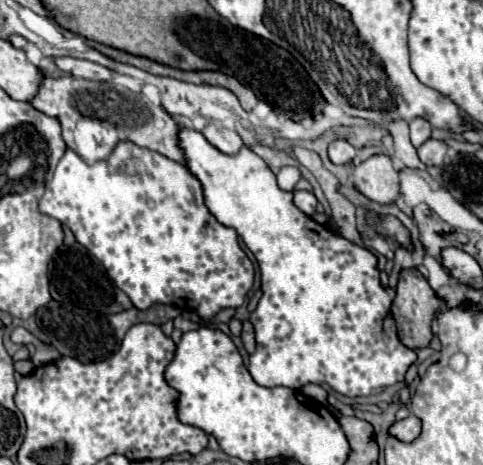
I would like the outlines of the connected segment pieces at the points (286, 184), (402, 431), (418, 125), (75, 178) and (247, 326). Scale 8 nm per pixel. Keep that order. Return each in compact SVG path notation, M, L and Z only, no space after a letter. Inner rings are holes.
M286 166L286 168L282 168L280 172L278 172L278 186L282 188L282 190L294 190L294 186L296 186L296 182L300 180L302 176L300 176L300 172L298 172L298 168L294 168L294 166Z
M410 414L406 420L398 420L390 426L390 434L396 436L398 440L402 440L402 442L416 440L420 430L422 430L422 422L414 414Z
M414 118L410 122L410 138L412 138L412 144L418 148L422 142L426 142L430 138L430 130L432 130L432 126L424 118Z
M128 140L126 142L118 142L116 148L114 148L114 152L106 160L100 160L100 162L96 162L92 166L86 164L74 150L66 150L66 154L62 156L62 160L56 166L52 182L46 186L46 192L40 198L40 212L46 214L46 216L52 216L56 220L60 220L62 224L66 224L74 232L76 240L104 264L108 276L116 282L116 286L120 290L124 290L128 294L128 298L132 300L132 304L138 310L148 310L154 304L170 304L170 306L176 306L176 308L190 308L190 310L198 312L198 316L204 322L208 322L210 318L214 318L224 308L238 308L238 306L242 306L246 294L250 292L250 288L254 284L254 266L252 266L250 258L246 256L246 252L240 248L236 230L220 224L210 214L210 210L204 204L204 192L202 192L200 180L194 174L190 174L190 170L186 166L182 166L182 164L178 164L178 162L174 162L174 160L170 160L170 158L154 152L154 150L140 148L134 142L128 142Z
M246 320L242 326L244 326L241 334L242 344L244 344L246 352L248 352L248 354L252 354L252 352L256 350L256 342L254 342L254 330L252 330L252 324Z

